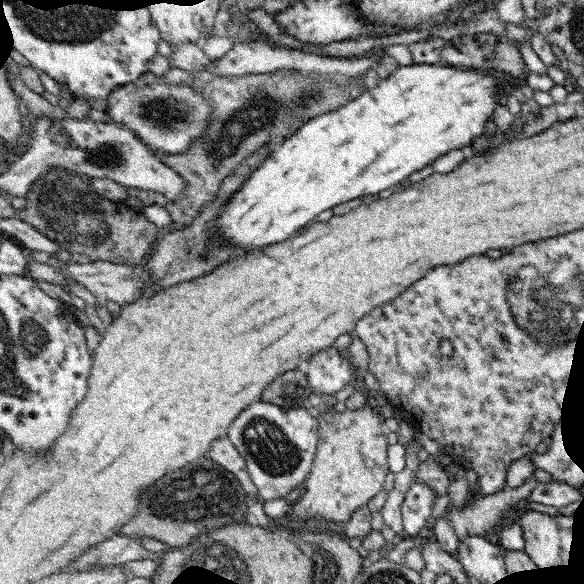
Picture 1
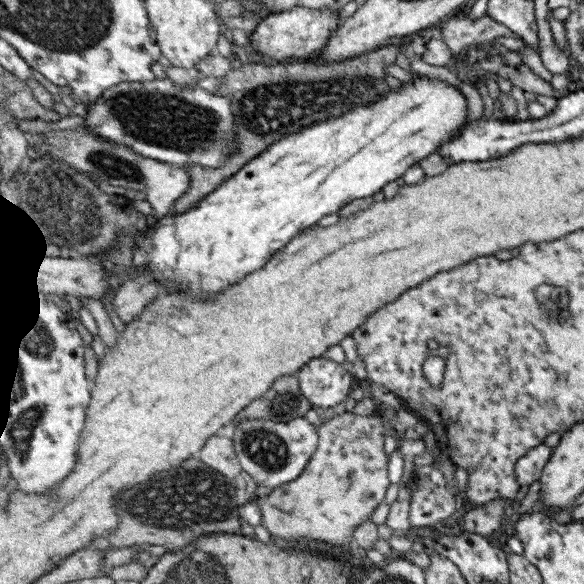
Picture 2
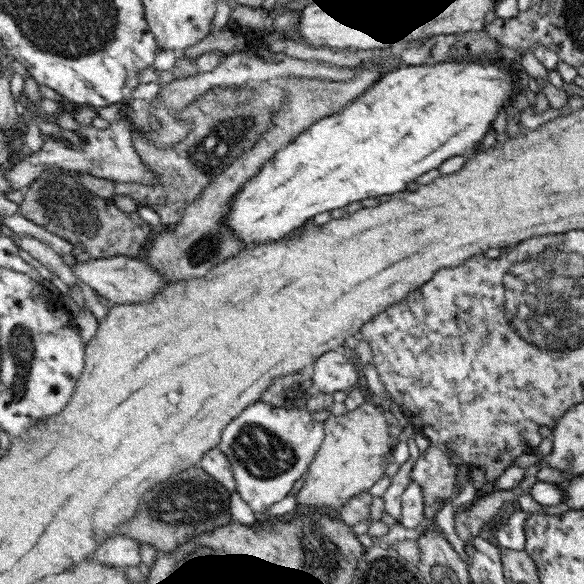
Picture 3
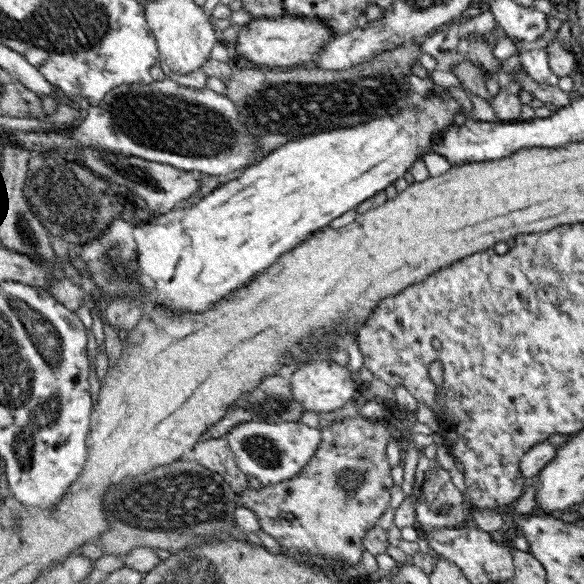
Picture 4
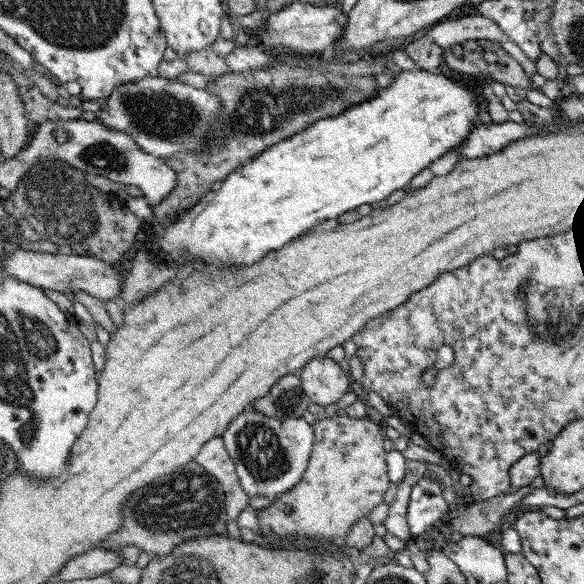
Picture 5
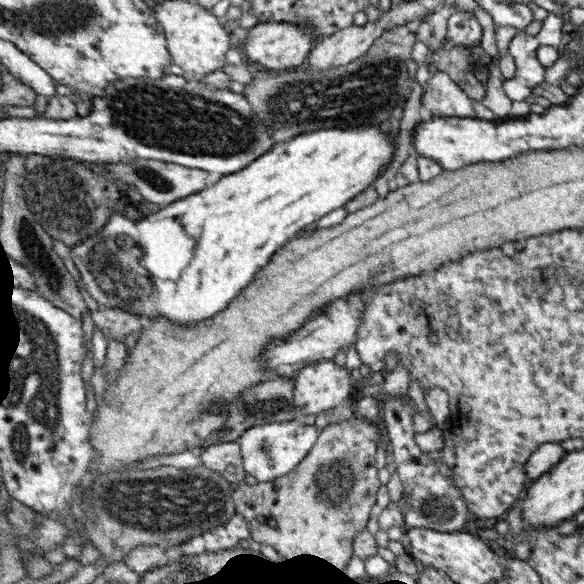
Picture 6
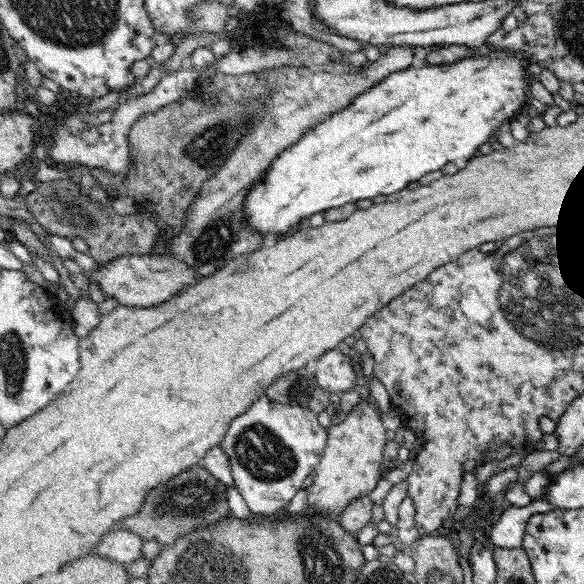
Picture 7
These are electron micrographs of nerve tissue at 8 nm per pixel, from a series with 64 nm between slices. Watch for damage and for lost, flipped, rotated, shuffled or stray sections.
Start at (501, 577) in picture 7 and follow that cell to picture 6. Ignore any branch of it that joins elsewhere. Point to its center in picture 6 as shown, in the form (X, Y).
(524, 583)

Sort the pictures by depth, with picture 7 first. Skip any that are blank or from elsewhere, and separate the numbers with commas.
7, 3, 1, 5, 2, 4, 6

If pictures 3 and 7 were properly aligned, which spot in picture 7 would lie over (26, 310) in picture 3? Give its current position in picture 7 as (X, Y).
(22, 311)

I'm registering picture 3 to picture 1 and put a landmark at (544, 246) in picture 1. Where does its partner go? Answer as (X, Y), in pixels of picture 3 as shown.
(547, 245)

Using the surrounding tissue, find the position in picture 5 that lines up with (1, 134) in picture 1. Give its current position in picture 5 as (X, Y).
(4, 131)

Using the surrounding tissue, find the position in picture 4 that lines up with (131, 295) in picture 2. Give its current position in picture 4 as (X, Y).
(131, 294)

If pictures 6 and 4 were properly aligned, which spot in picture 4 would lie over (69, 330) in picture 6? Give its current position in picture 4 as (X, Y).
(74, 331)

